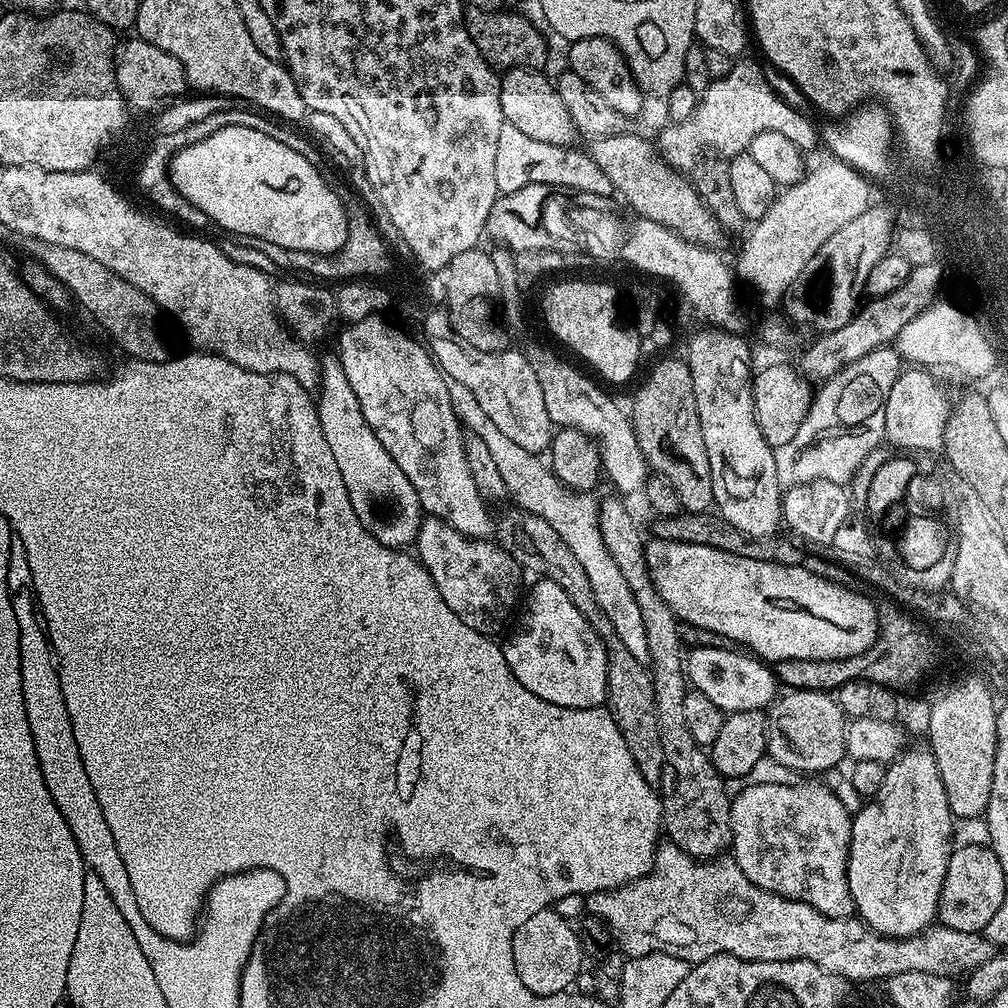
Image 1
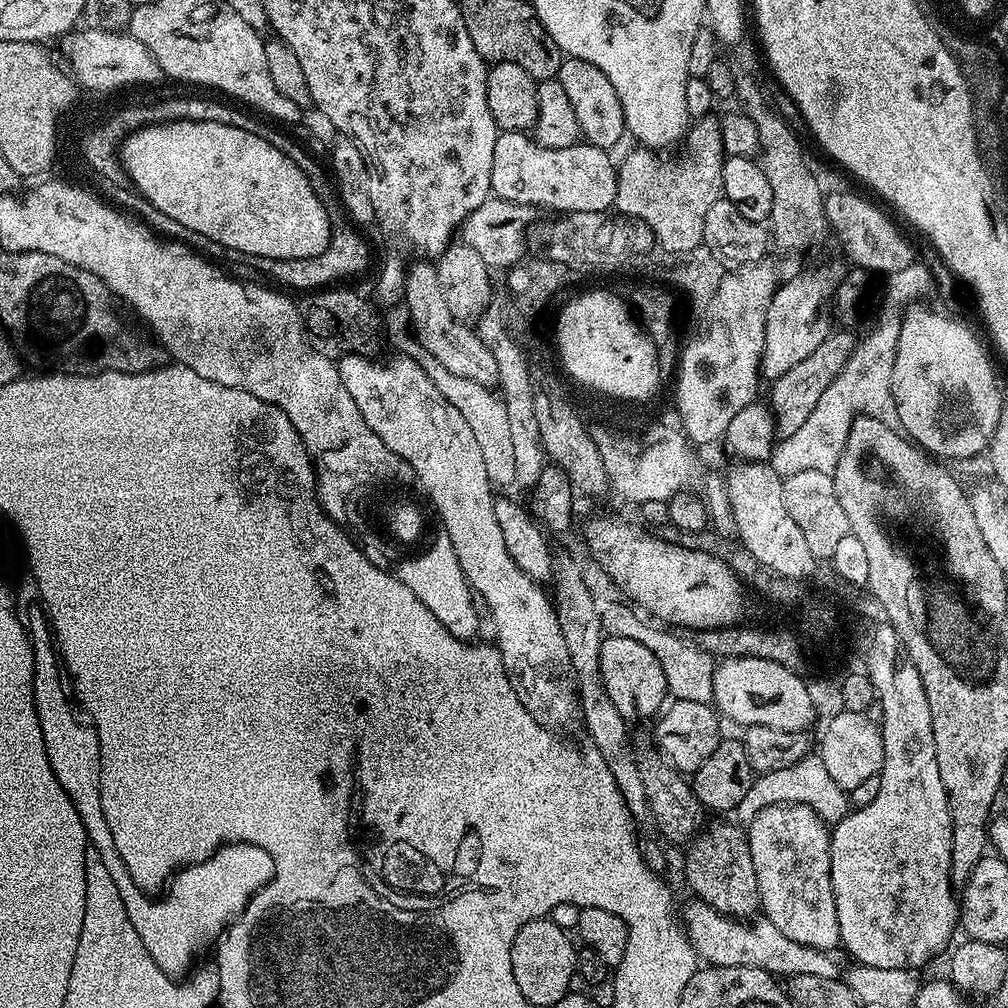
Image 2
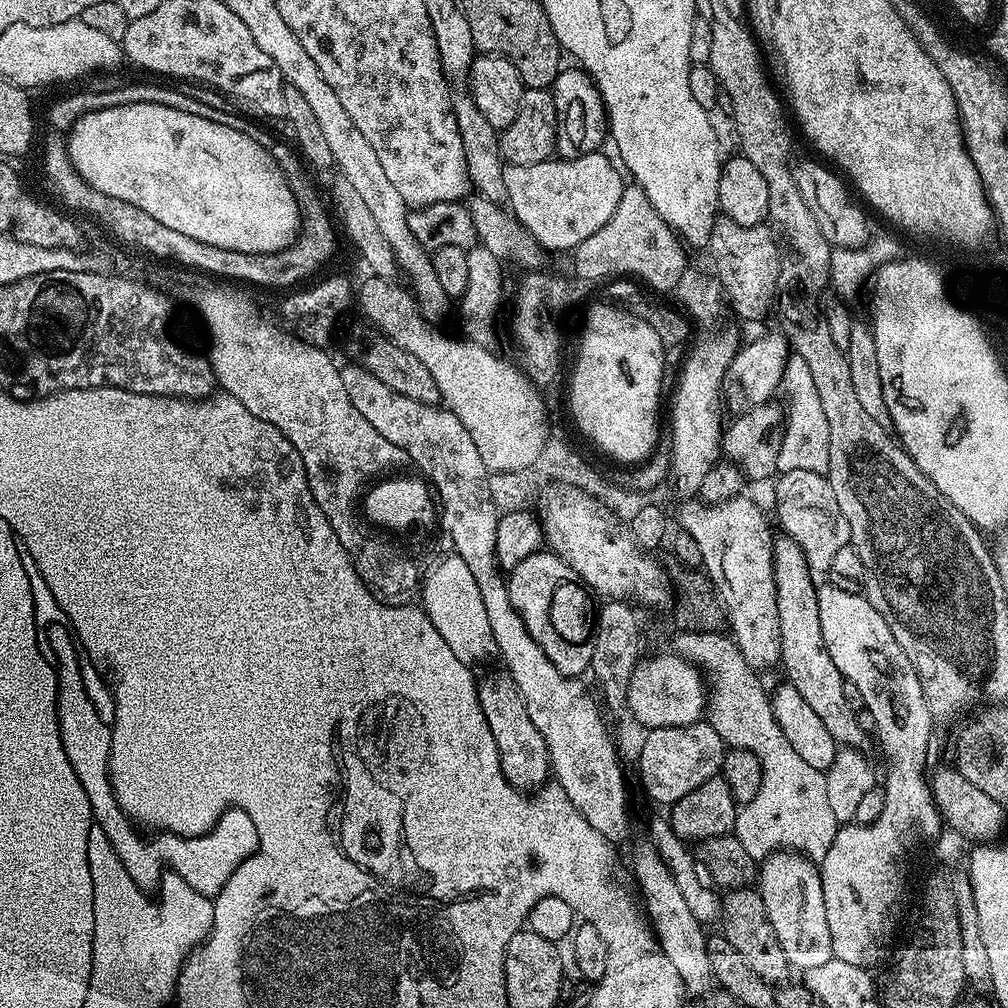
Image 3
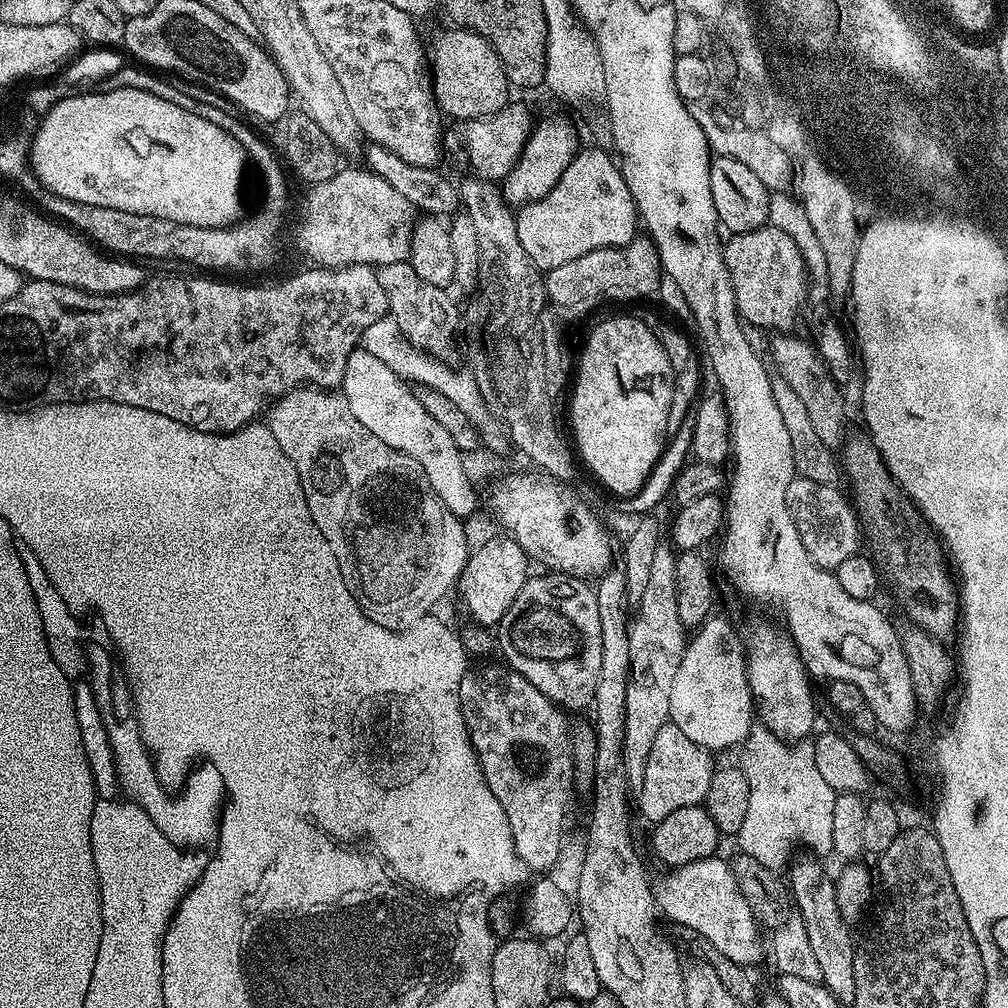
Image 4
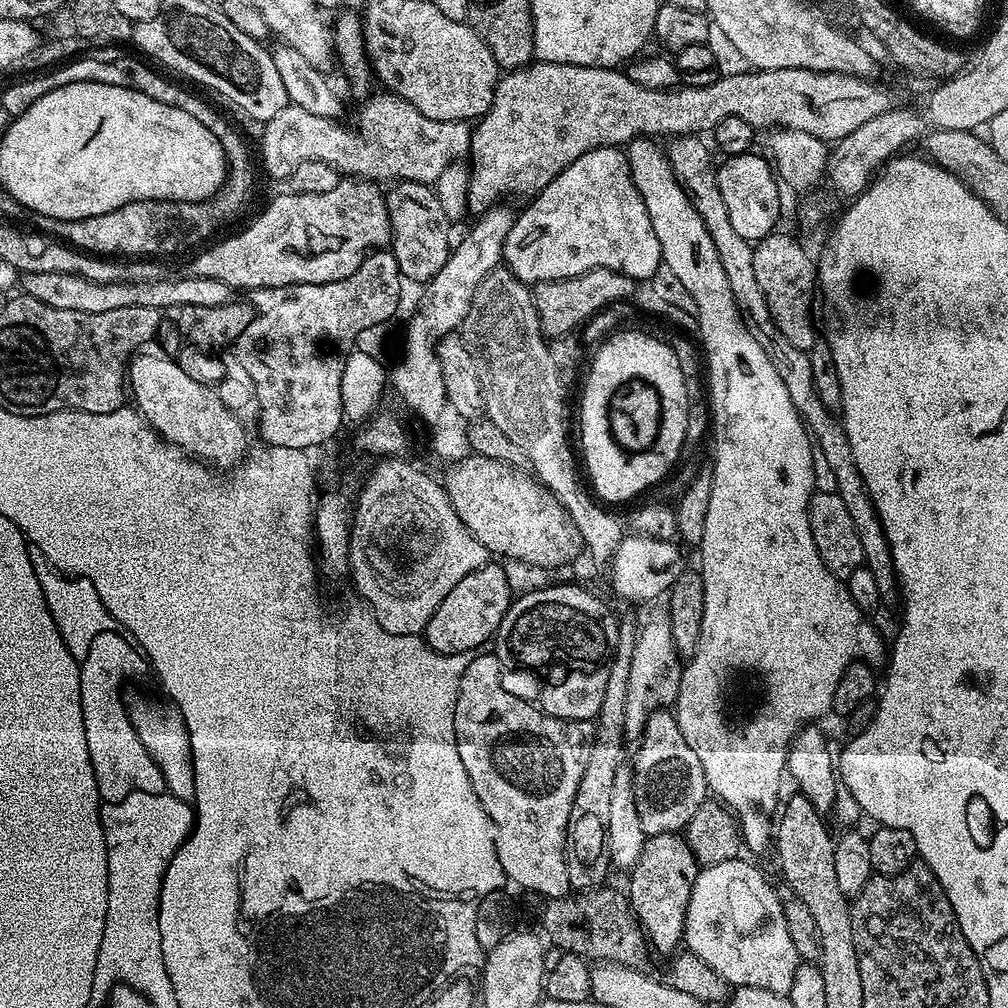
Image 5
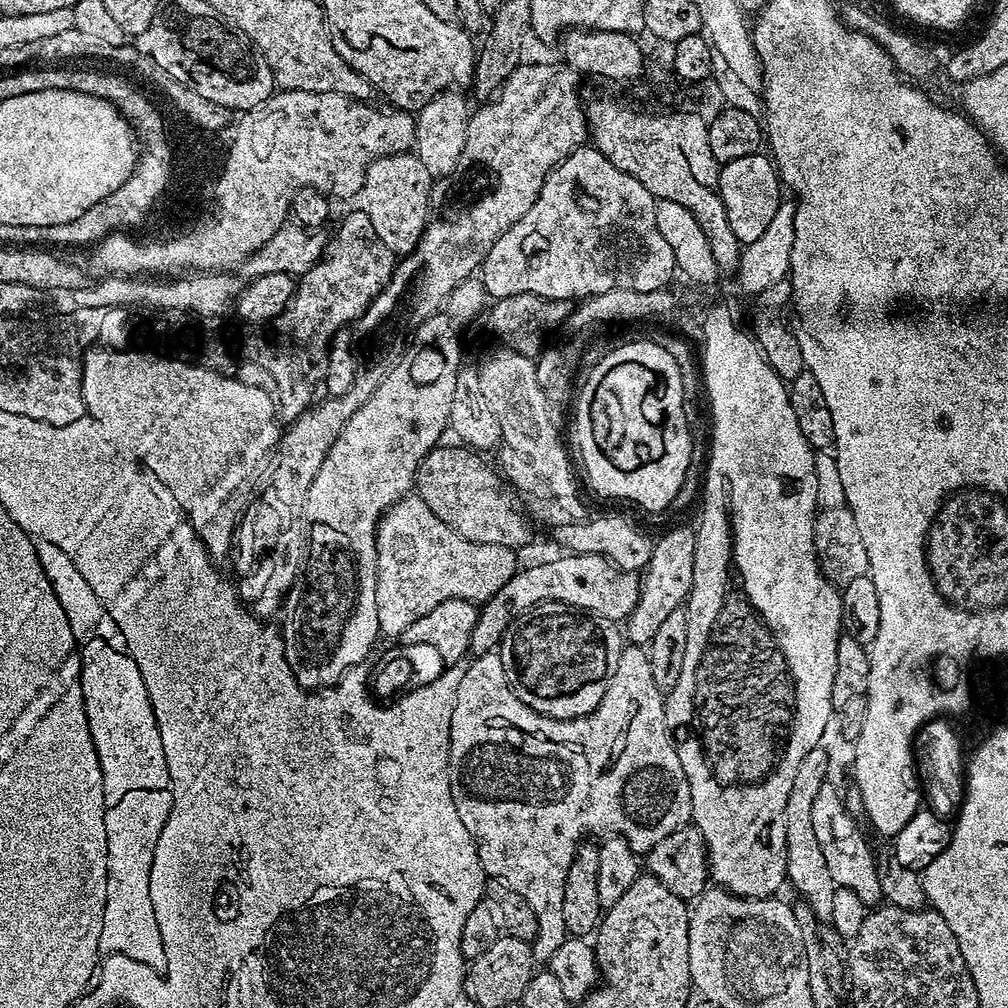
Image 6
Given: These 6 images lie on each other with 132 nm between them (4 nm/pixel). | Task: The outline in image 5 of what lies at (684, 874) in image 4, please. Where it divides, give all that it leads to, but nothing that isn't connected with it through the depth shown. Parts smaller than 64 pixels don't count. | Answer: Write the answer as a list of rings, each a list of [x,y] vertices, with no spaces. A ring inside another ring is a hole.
[[[744,859],[709,864],[697,871],[686,910],[683,943],[687,951],[702,958],[702,962],[730,986],[786,994],[802,961],[795,952],[782,897],[772,889],[771,882]]]

